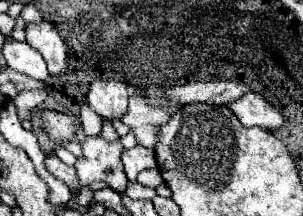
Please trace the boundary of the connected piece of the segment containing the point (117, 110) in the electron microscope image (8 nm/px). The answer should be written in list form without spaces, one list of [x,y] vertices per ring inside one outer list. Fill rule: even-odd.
[[[95,79],[89,87],[87,105],[105,121],[121,119],[127,111],[129,89],[121,81]]]

